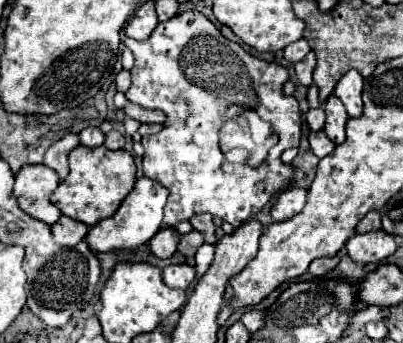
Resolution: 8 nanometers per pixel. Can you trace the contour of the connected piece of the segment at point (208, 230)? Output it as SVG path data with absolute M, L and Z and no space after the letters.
M202 213L202 215L194 215L192 219L188 219L190 225L200 231L204 235L204 241L206 243L216 243L216 235L214 235L214 223L212 223L212 215L208 213Z

